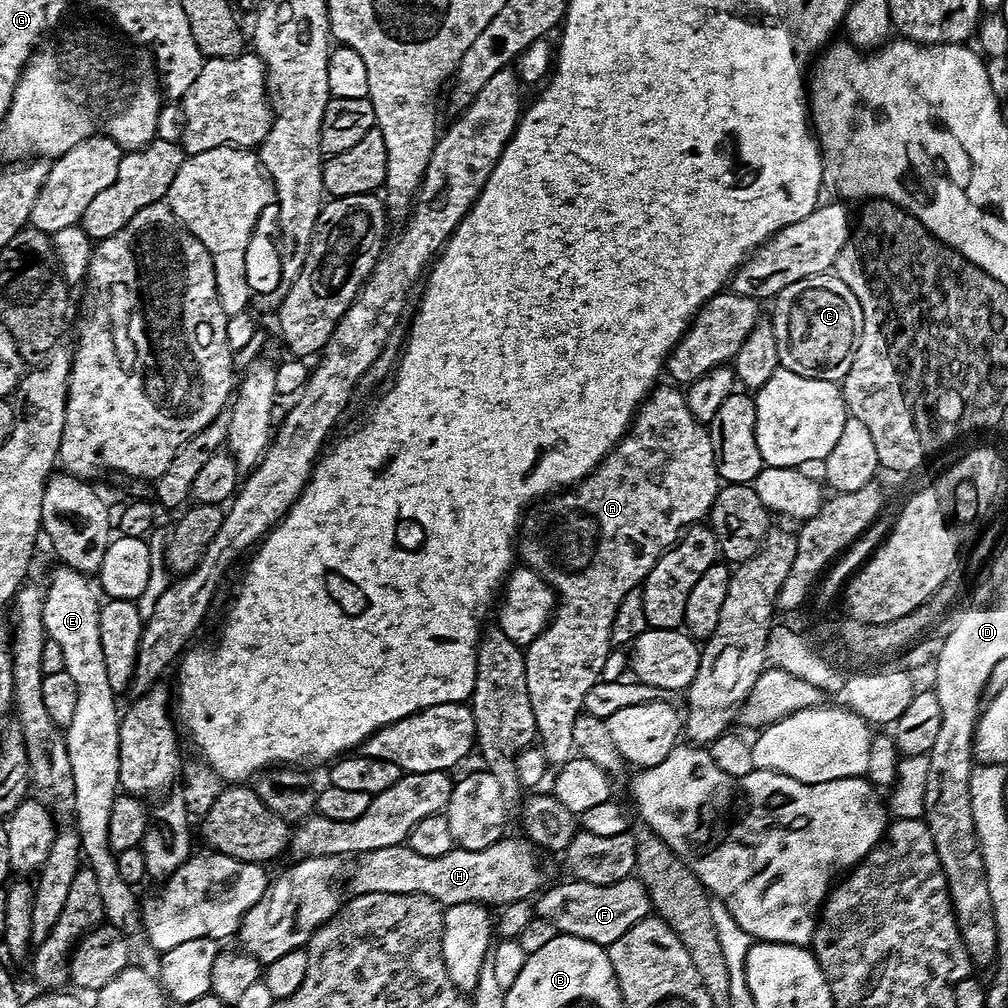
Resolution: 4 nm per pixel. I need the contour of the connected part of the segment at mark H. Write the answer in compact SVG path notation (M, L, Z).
M502 838L494 842L494 846L486 846L486 850L466 850L455 846L438 858L426 858L422 854L414 854L407 843L398 846L386 846L386 850L370 850L359 857L360 865L351 869L352 892L362 894L422 894L429 896L441 906L474 902L485 906L503 906L510 902L518 902L535 897L545 883L544 872L540 869L537 849L527 839L508 840Z

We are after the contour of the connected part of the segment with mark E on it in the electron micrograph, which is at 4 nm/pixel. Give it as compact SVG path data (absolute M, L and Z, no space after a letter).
M56 566L56 569L52 572L52 577L46 580L46 587L44 589L44 605L42 606L42 620L44 622L44 631L47 639L58 642L58 647L62 650L62 658L64 659L64 671L70 674L70 678L74 678L74 682L78 686L78 703L76 703L74 709L74 718L70 718L70 722L63 729L64 741L66 742L66 750L68 751L68 757L70 758L70 770L72 771L72 777L74 778L74 794L72 795L70 804L71 807L76 807L76 824L74 824L74 830L80 836L80 850L83 859L86 861L87 867L94 870L94 874L98 878L98 887L102 890L102 906L104 907L104 915L107 923L114 925L116 928L120 928L124 931L125 936L132 938L135 937L135 932L139 933L142 928L142 912L138 907L138 900L136 904L136 896L134 893L133 885L127 884L121 874L118 872L118 866L116 865L117 853L112 851L110 842L108 841L108 831L110 830L110 810L114 806L116 797L118 795L119 784L119 726L121 719L121 709L116 709L116 700L118 700L118 694L110 686L110 674L106 674L106 657L102 654L102 634L100 633L100 605L101 601L96 600L96 594L98 596L97 589L94 587L87 575L83 572L79 572L77 568L65 568L63 566Z

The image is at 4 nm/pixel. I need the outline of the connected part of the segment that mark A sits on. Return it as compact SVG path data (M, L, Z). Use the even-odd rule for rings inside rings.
M657 386L644 397L644 403L637 408L632 427L629 428L628 433L621 438L620 443L604 457L604 461L589 476L585 476L579 484L545 499L535 509L537 512L533 516L531 514L525 515L522 520L522 531L518 536L519 559L527 567L533 568L558 594L556 610L552 614L552 621L548 623L548 628L542 630L542 634L538 634L538 638L534 638L534 642L530 642L524 648L526 690L530 690L530 706L534 706L534 722L536 723L538 744L539 747L544 749L548 763L552 766L559 766L566 763L567 760L573 759L574 718L581 715L588 691L596 684L599 684L605 675L604 667L608 664L608 655L614 651L612 642L614 614L618 614L618 606L622 602L622 598L626 598L626 594L630 594L630 590L640 588L644 579L648 576L648 571L655 566L660 555L668 551L689 528L699 525L703 521L700 520L703 516L705 519L711 513L714 498L719 494L722 487L720 476L716 473L716 459L714 458L711 431L696 420L694 414L690 414L687 395L679 387L671 387Z

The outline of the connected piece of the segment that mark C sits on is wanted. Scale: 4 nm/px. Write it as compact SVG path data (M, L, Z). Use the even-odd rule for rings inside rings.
M826 271L786 286L774 298L772 306L770 319L778 342L780 367L806 378L843 381L862 338L862 306L858 306L854 290L842 278Z

